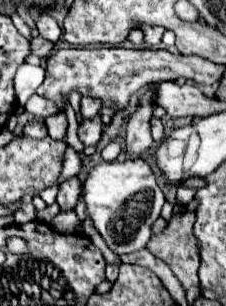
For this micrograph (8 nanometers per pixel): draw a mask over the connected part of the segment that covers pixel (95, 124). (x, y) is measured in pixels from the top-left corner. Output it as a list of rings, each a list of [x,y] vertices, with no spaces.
[[[98,116],[84,120],[84,124],[80,124],[78,128],[78,138],[84,142],[84,146],[94,146],[100,140],[100,134],[102,134],[102,120]]]

